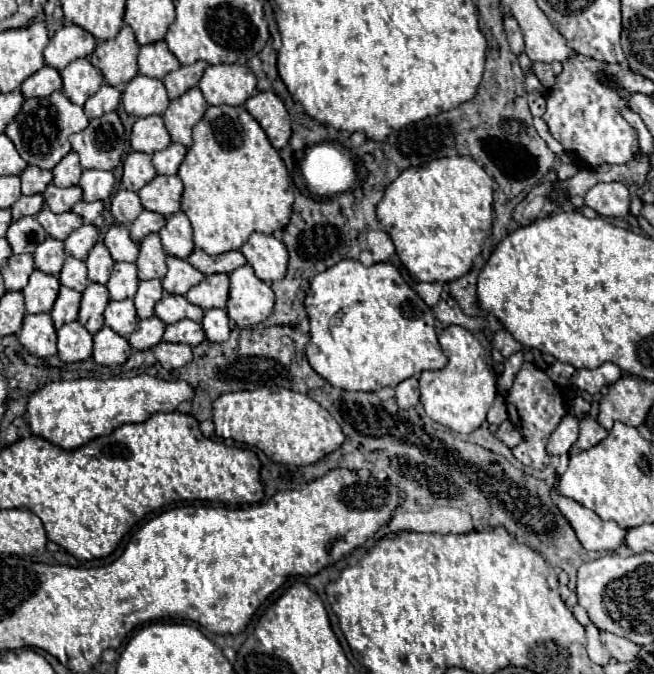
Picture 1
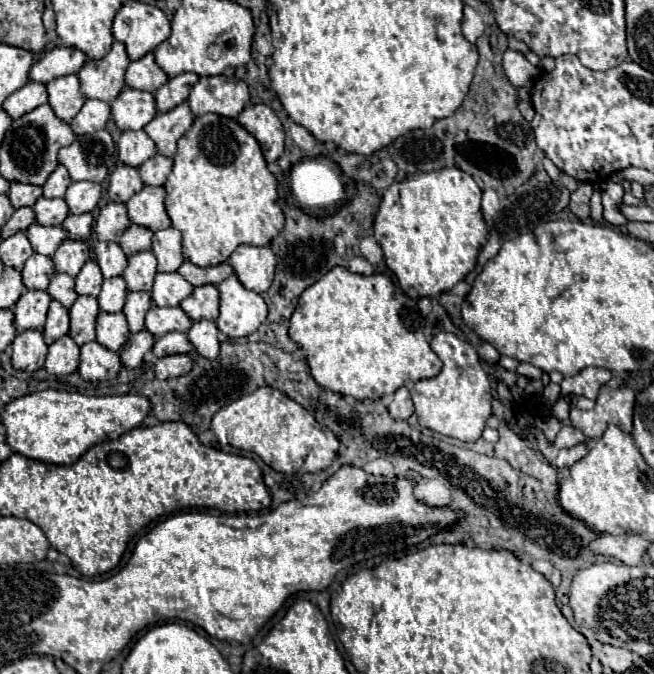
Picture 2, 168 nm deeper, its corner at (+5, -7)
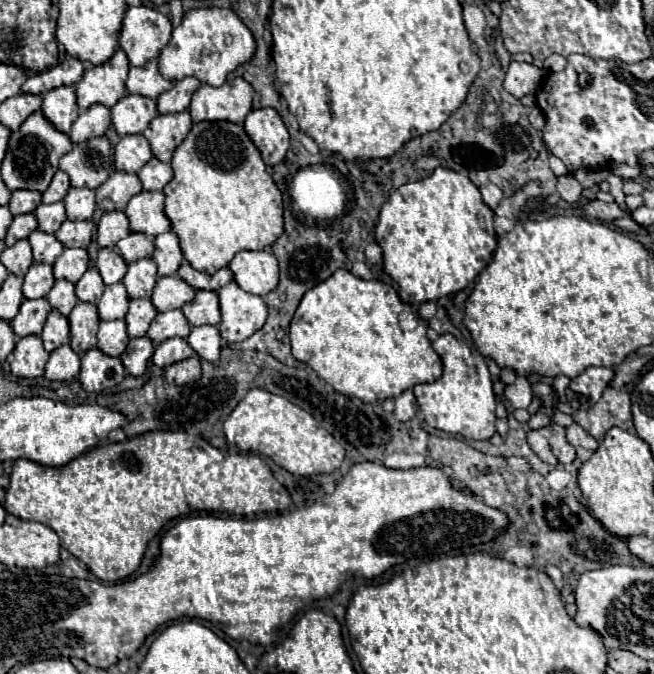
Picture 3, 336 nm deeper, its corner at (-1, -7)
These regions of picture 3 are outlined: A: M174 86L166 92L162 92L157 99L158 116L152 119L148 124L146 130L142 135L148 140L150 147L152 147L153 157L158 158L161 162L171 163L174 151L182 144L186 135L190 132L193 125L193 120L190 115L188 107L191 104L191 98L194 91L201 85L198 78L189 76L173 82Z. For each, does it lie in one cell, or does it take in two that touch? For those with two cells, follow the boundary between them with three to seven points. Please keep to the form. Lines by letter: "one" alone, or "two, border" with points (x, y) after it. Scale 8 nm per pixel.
A: two, border (187, 109), (169, 113), (158, 113)

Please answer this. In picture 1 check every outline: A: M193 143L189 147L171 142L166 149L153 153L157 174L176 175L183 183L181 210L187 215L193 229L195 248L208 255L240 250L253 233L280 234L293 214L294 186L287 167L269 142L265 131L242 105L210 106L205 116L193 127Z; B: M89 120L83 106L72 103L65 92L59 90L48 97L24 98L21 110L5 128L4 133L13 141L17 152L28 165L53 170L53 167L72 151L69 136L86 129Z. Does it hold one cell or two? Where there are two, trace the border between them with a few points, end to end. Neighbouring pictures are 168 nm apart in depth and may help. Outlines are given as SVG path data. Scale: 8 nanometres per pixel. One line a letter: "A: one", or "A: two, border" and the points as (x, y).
A: two, border (188, 147), (178, 166), (178, 173)
B: one

